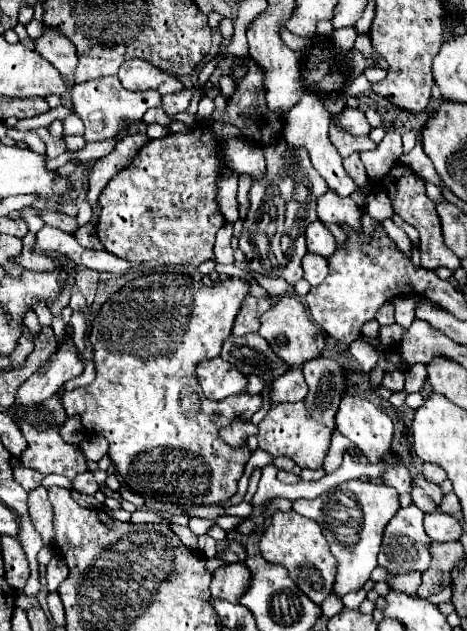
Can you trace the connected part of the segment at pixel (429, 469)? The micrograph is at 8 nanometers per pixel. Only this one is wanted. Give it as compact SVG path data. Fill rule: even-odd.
M424 464L424 476L426 476L426 480L436 482L436 484L442 484L446 480L446 472L442 468L438 468L436 464Z

